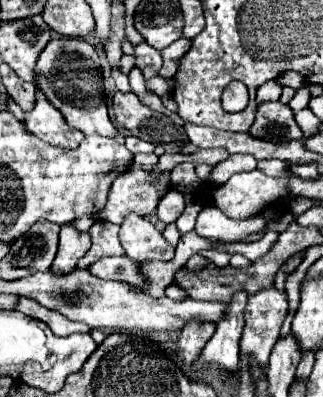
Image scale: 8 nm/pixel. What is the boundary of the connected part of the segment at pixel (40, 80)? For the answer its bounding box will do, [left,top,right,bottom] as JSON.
[35,38,117,136]

